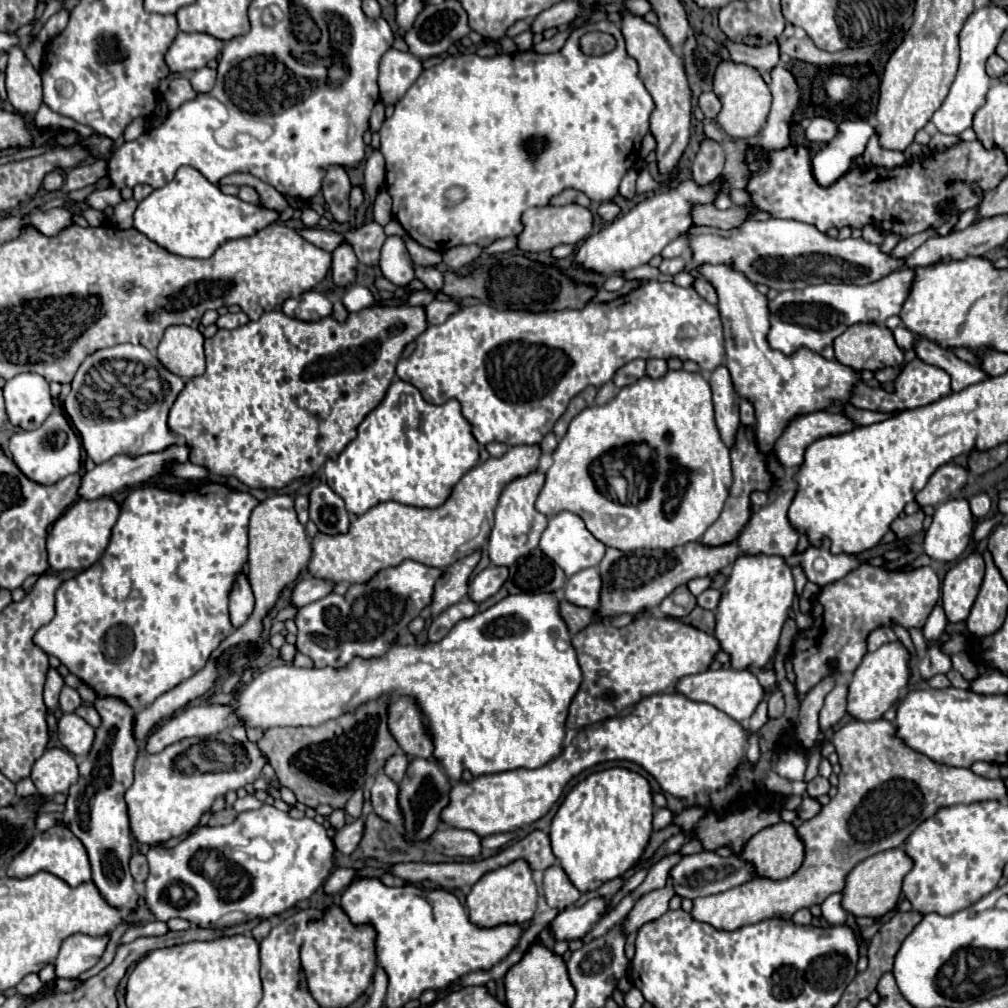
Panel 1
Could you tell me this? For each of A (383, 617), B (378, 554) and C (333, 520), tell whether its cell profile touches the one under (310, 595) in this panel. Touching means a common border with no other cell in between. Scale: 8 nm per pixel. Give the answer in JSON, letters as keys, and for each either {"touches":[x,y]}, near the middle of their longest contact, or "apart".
{"A":{"touches":[315,600]},"B":{"touches":[320,579]},"C":"apart"}

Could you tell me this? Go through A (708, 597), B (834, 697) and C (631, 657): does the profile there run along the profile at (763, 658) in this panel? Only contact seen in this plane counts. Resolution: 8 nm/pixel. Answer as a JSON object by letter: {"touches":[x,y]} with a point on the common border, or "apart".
{"A":{"touches":[719,600]},"B":"apart","C":{"touches":[717,641]}}

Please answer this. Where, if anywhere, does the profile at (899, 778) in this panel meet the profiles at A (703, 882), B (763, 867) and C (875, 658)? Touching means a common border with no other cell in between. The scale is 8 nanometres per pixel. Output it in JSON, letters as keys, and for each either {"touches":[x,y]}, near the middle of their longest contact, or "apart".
{"A":{"touches":[726,889]},"B":{"touches":[799,866]},"C":{"touches":[866,721]}}

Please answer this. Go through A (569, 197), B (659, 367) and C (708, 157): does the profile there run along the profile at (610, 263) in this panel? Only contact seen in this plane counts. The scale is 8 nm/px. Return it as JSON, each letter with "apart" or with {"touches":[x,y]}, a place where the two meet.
{"A":"apart","B":"apart","C":{"touches":[702,185]}}

